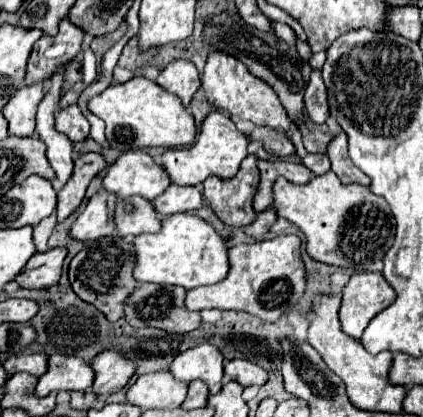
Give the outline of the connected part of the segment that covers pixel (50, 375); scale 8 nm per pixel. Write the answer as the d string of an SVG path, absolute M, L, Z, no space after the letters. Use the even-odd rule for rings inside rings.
M51 355L49 357L49 369L43 377L39 377L39 383L35 387L37 397L47 397L53 391L85 391L91 387L95 379L95 373L91 365L79 357L67 357L67 355Z

